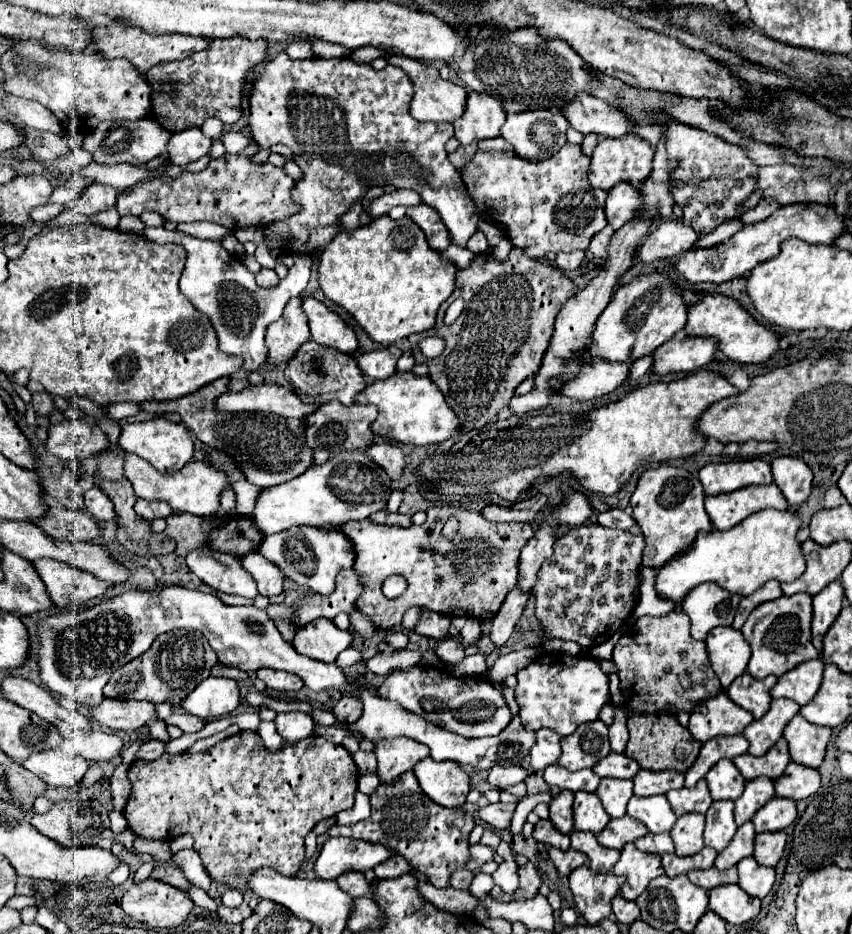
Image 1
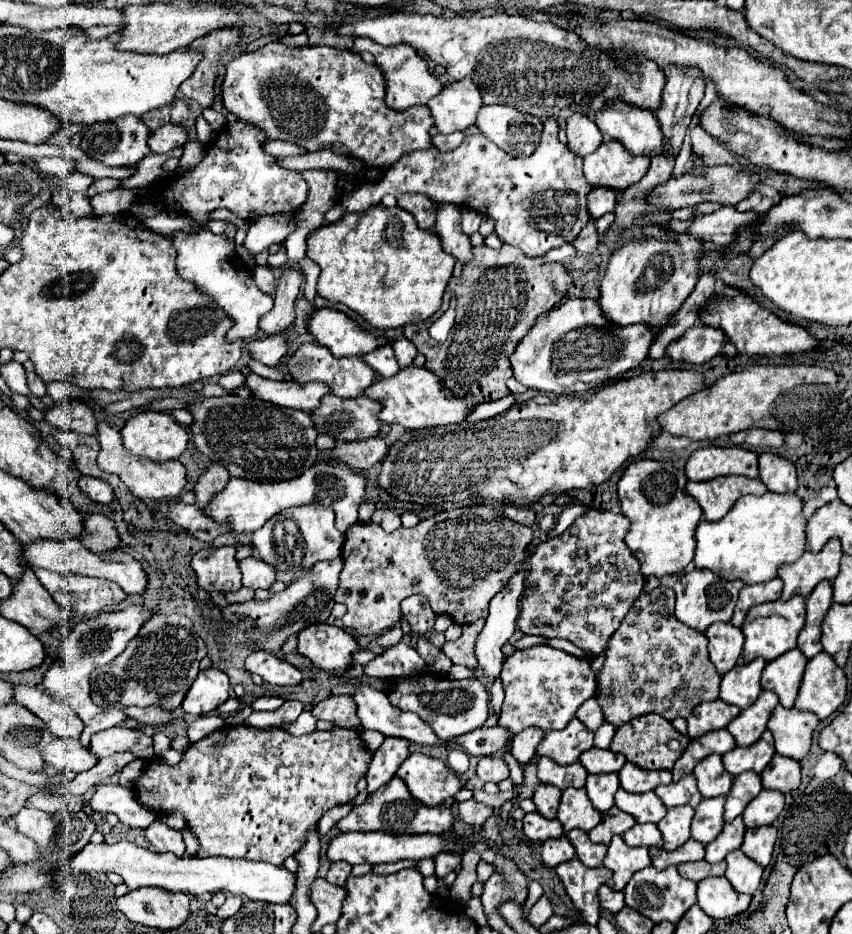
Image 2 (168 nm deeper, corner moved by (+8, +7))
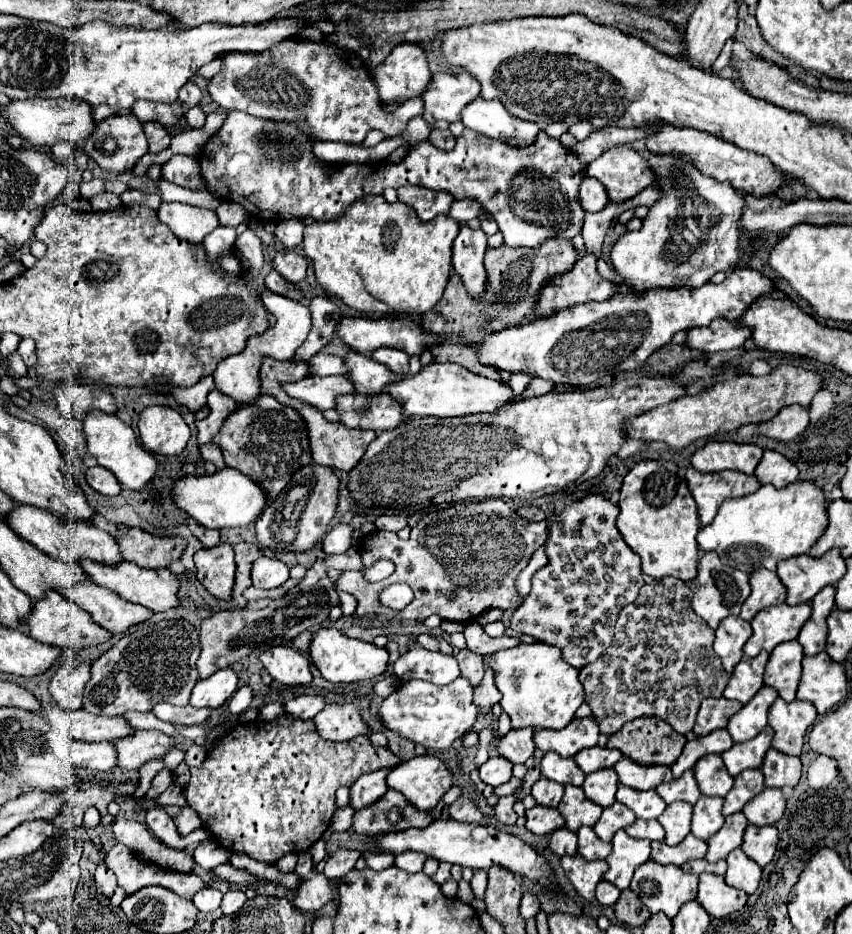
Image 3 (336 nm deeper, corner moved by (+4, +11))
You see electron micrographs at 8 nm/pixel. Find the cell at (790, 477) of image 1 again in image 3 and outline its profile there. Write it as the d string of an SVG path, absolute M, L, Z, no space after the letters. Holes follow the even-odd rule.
M765 451L755 469L755 477L761 485L771 483L773 487L787 487L799 479L799 469L785 455L777 451Z

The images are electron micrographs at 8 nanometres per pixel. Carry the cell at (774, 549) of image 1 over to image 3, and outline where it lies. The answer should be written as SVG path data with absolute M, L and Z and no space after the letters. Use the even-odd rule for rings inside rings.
M795 481L783 489L761 485L755 493L723 501L715 519L701 527L697 541L703 551L719 553L725 565L743 569L745 573L753 573L755 569L775 571L781 559L809 553L827 525L827 503L815 483Z

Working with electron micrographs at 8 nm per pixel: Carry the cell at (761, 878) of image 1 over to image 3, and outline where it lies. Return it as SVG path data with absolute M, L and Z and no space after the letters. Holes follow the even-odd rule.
M733 849L727 855L727 865L729 865L725 873L727 885L741 889L747 895L755 893L761 881L761 867L755 861L751 861L741 849Z

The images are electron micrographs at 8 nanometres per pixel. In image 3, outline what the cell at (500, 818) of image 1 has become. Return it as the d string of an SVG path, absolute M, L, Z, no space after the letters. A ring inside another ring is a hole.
M459 797L455 803L451 803L449 813L451 813L451 819L455 819L455 821L467 821L467 823L483 823L485 821L485 815L477 807L477 803L473 803L467 797Z

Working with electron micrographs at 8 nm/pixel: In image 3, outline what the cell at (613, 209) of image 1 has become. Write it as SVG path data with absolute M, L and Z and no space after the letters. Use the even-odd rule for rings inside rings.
M587 177L579 189L579 199L581 199L581 205L585 211L589 213L595 213L599 209L603 209L607 203L609 203L609 197L607 197L607 189L603 189L603 183Z

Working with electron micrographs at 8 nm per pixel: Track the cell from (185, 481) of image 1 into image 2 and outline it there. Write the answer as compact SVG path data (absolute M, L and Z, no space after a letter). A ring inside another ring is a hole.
M105 421L97 423L97 441L99 441L99 447L101 447L99 457L97 457L99 467L107 473L115 473L135 497L159 501L159 499L175 497L175 495L183 493L183 487L187 485L187 481L185 481L185 467L179 461L157 463L157 461L151 461L147 457L137 457L137 455L127 453L125 447L123 447L121 433Z

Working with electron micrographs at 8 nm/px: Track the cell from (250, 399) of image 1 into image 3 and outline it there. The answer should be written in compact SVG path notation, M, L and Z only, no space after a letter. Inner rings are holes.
M309 375L295 383L283 383L283 391L291 399L305 401L311 407L325 411L325 409L335 407L337 395L353 393L355 389L353 389L351 381L347 381L347 377L343 377L343 375L339 375L339 377L311 377Z

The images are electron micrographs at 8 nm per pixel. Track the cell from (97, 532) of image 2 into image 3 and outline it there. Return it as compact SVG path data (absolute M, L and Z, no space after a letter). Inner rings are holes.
M117 525L117 531L117 543L123 553L123 561L131 561L141 567L169 567L185 549L183 537L155 537L139 527L127 525Z

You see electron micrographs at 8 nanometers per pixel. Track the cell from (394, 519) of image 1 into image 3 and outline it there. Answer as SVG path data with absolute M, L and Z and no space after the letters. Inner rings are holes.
M381 515L381 517L377 517L375 525L377 525L377 529L385 529L385 531L395 531L397 533L399 529L403 529L407 525L407 519L403 515Z

